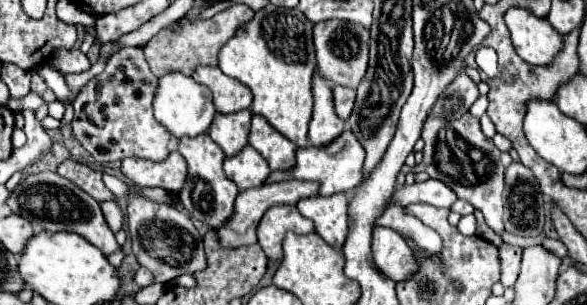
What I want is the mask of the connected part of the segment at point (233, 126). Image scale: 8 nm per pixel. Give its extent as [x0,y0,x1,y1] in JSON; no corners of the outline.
[209,111,251,157]

